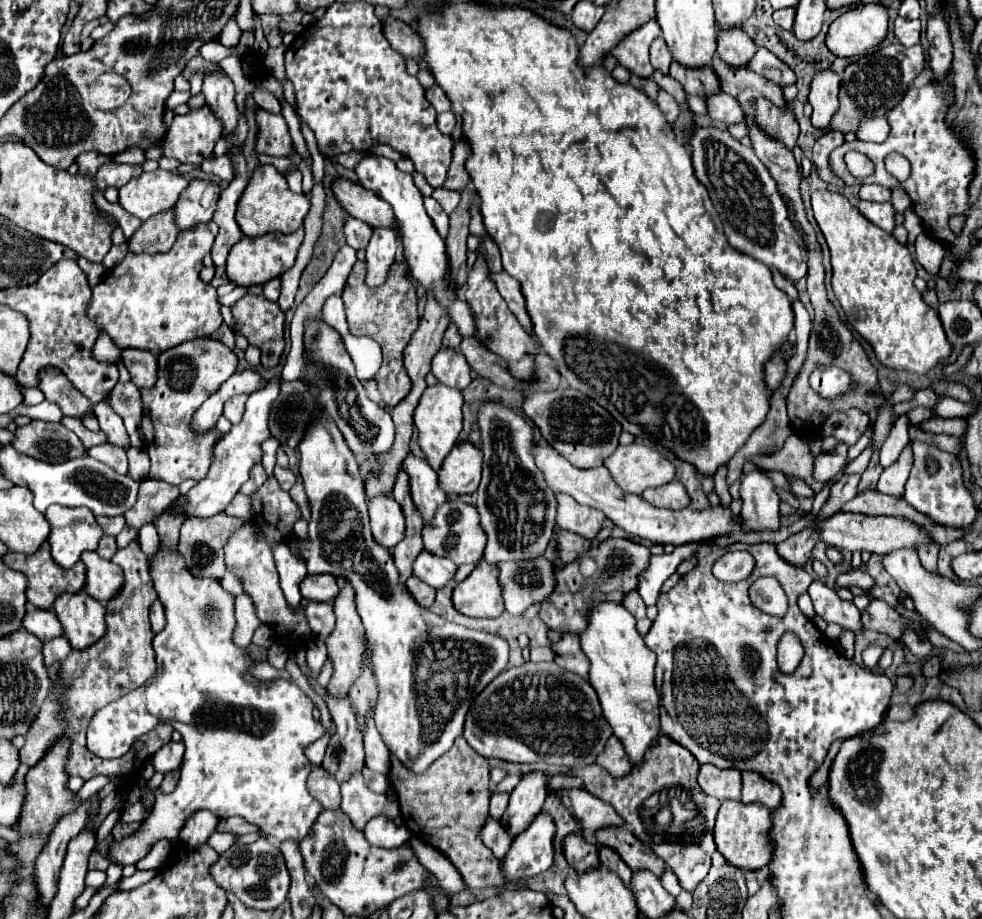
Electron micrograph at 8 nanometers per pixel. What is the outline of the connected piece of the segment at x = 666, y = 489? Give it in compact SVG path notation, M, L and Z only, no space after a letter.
M678 480L658 486L658 488L648 488L644 490L642 498L648 500L652 506L670 508L670 510L682 510L690 504L690 496L686 494L686 488Z

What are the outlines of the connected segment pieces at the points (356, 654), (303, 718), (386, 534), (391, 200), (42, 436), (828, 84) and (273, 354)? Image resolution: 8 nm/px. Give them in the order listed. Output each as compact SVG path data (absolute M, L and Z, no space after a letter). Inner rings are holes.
M338 578L338 588L340 588L340 592L332 600L334 614L336 614L336 626L334 626L332 634L326 638L328 658L334 664L334 674L332 674L332 680L330 680L330 686L328 686L328 692L332 692L332 694L342 694L342 692L350 690L354 678L362 670L362 652L364 652L364 626L360 622L360 616L356 614L354 590L348 582L344 582L344 578Z
M158 544L156 554L148 560L148 568L154 590L158 592L158 600L162 602L168 618L164 630L154 636L158 672L146 686L146 708L162 722L182 722L194 726L204 736L204 742L200 742L200 754L184 754L176 790L172 794L162 794L160 788L156 790L152 814L142 822L136 834L110 844L108 860L118 866L136 864L158 840L172 842L178 838L186 818L196 810L210 810L218 818L242 816L278 842L300 842L322 812L322 804L306 790L306 778L312 766L304 756L304 748L324 734L322 724L312 716L314 702L288 680L274 680L270 686L248 684L242 680L242 670L248 670L248 654L232 642L232 632L236 628L234 596L222 588L222 582L216 582L216 578L192 578L192 572L184 566L180 552L176 548L168 550L162 544ZM210 730L220 730L222 736L208 738Z
M372 498L368 502L370 528L376 538L386 548L394 548L404 538L404 512L394 498Z
M366 154L364 158L360 158L354 172L358 176L358 182L366 190L372 190L376 196L380 196L382 200L386 200L392 206L394 216L396 216L396 220L400 222L400 228L402 228L402 246L404 246L404 254L406 254L406 262L410 266L412 278L416 282L420 282L426 290L434 292L434 296L440 300L440 304L444 308L448 308L450 320L458 326L458 330L464 338L472 336L472 338L480 340L476 336L476 324L474 324L474 316L472 316L468 304L462 298L456 298L452 294L450 286L448 286L446 244L444 244L444 238L440 238L440 234L432 226L432 220L428 218L428 214L424 210L424 204L422 204L422 194L414 186L412 176L400 172L392 160L382 158L382 156L374 156L374 154Z
M32 420L26 426L18 426L14 432L12 446L42 462L64 462L86 454L80 438L64 428L44 420Z
M832 70L818 72L814 76L808 102L812 104L812 126L820 130L830 128L830 120L838 110L838 88L840 88L840 76Z
M246 294L230 310L238 322L238 332L262 350L262 366L276 366L284 352L284 312L280 306L262 296Z

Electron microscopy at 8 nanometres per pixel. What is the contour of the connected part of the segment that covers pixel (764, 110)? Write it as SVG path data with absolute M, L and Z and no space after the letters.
M758 98L756 106L758 106L756 122L762 126L762 130L768 136L778 138L792 150L796 144L796 138L800 134L798 120L796 120L792 108L786 104L784 110L780 110L778 106L772 106L772 102L768 102L766 98Z

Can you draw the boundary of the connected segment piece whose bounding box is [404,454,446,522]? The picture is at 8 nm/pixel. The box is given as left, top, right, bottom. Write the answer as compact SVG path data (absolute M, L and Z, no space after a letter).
M410 454L404 460L404 468L410 474L412 500L414 500L416 508L422 512L424 522L428 522L428 520L432 520L432 516L438 510L438 506L444 504L446 494L438 486L436 472L424 460L420 460L420 458Z

